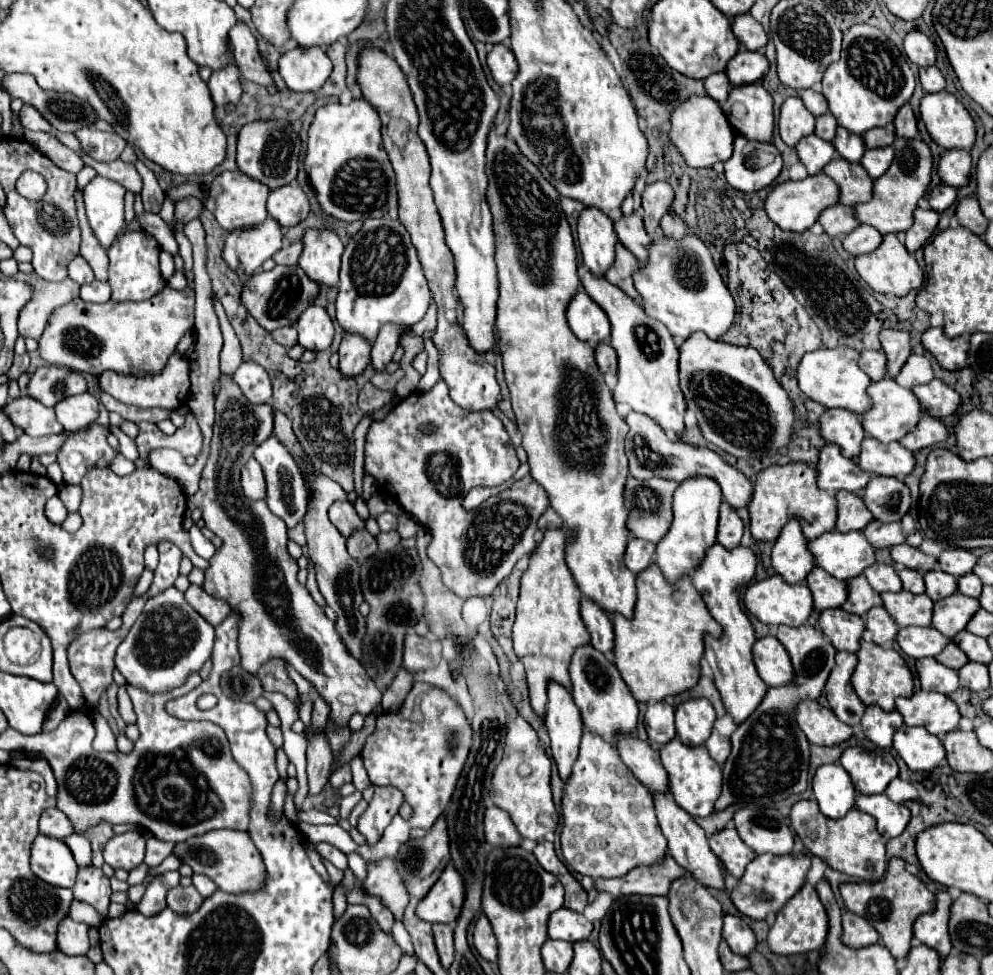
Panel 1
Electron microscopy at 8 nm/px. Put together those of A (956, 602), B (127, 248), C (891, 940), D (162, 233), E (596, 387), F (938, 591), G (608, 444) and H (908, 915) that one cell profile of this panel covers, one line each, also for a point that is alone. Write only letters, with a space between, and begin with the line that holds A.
A
B
C H
D
E G
F

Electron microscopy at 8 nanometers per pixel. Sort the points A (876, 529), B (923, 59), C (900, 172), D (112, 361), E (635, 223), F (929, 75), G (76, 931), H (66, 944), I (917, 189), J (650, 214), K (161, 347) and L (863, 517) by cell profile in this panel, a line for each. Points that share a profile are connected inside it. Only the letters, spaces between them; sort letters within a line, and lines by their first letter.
A
B
C I
D K
E
F
G H
J
L

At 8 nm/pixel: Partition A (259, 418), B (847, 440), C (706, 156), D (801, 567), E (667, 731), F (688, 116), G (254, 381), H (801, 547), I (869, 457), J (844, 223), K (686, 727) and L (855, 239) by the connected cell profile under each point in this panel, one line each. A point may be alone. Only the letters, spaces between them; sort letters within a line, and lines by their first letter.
A
B
C F
D H
E
G
I
J
K
L

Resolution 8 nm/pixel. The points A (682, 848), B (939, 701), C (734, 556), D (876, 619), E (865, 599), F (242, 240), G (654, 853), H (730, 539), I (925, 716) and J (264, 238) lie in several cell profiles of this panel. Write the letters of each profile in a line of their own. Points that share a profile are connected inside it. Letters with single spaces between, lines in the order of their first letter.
A
B I
C
D
E
F J
G
H

